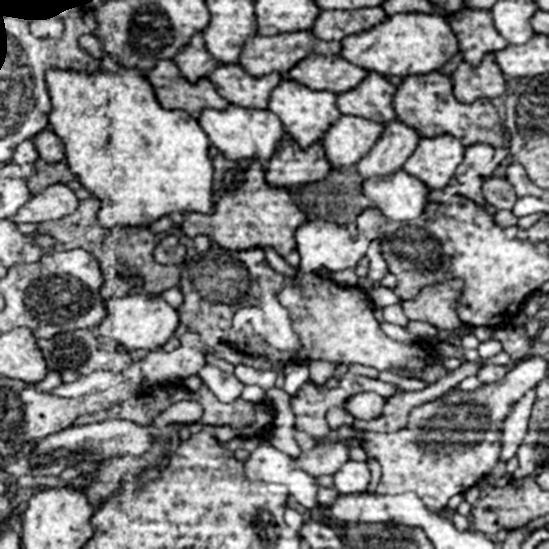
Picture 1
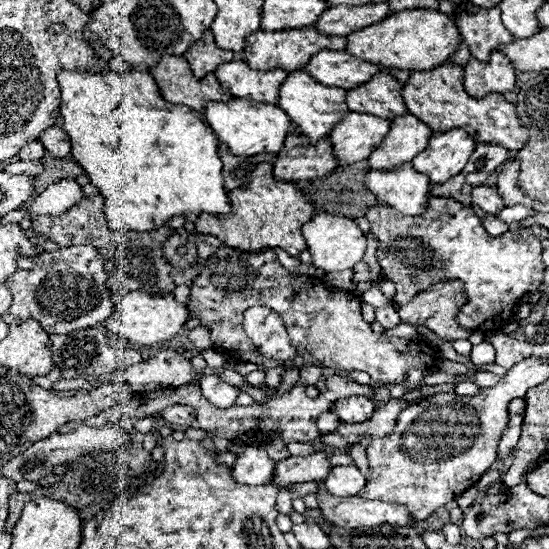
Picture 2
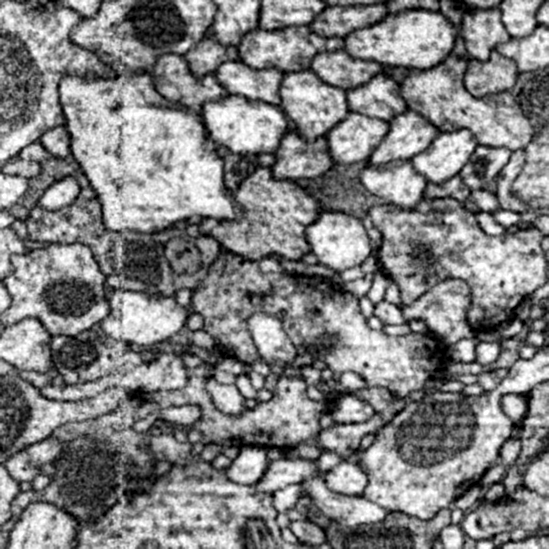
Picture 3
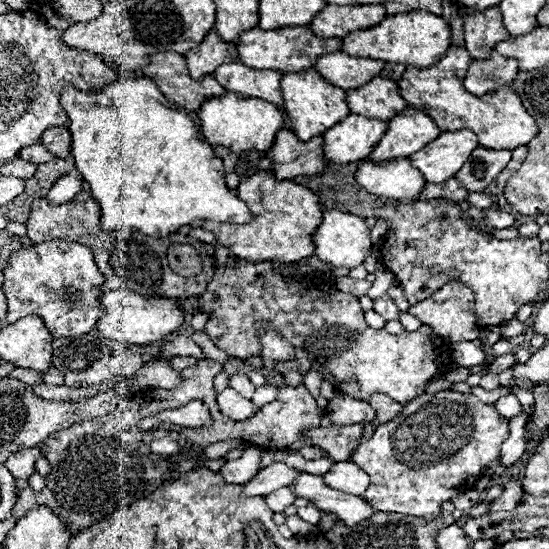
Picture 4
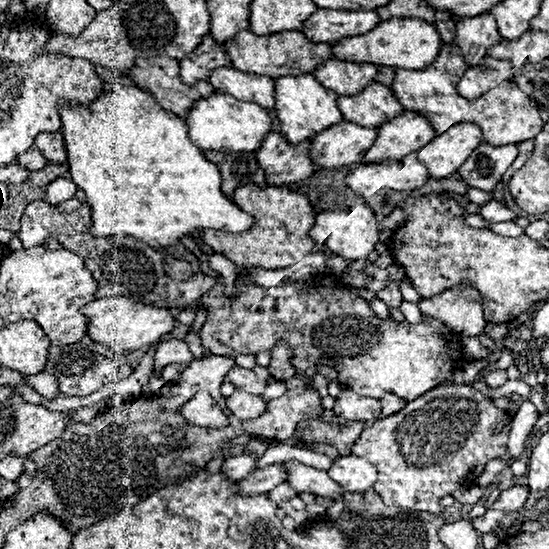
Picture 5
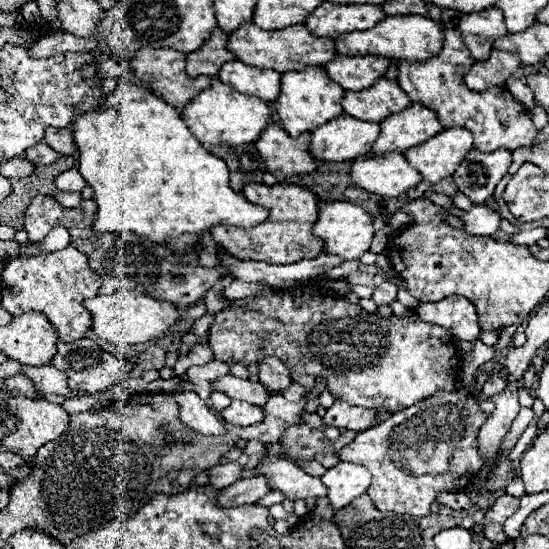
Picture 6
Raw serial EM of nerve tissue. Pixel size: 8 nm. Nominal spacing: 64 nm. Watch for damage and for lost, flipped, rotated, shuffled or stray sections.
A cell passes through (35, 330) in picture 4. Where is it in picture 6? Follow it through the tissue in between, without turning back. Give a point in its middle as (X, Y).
(31, 339)

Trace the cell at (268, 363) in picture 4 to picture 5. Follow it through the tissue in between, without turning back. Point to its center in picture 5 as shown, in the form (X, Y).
(280, 368)

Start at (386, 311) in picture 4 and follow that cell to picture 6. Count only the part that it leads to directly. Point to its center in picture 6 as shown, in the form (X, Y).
(386, 293)

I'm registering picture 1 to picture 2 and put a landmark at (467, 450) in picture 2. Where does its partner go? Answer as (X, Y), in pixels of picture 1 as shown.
(475, 445)

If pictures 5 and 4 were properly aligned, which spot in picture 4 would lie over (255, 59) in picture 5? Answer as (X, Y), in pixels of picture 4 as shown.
(261, 53)

